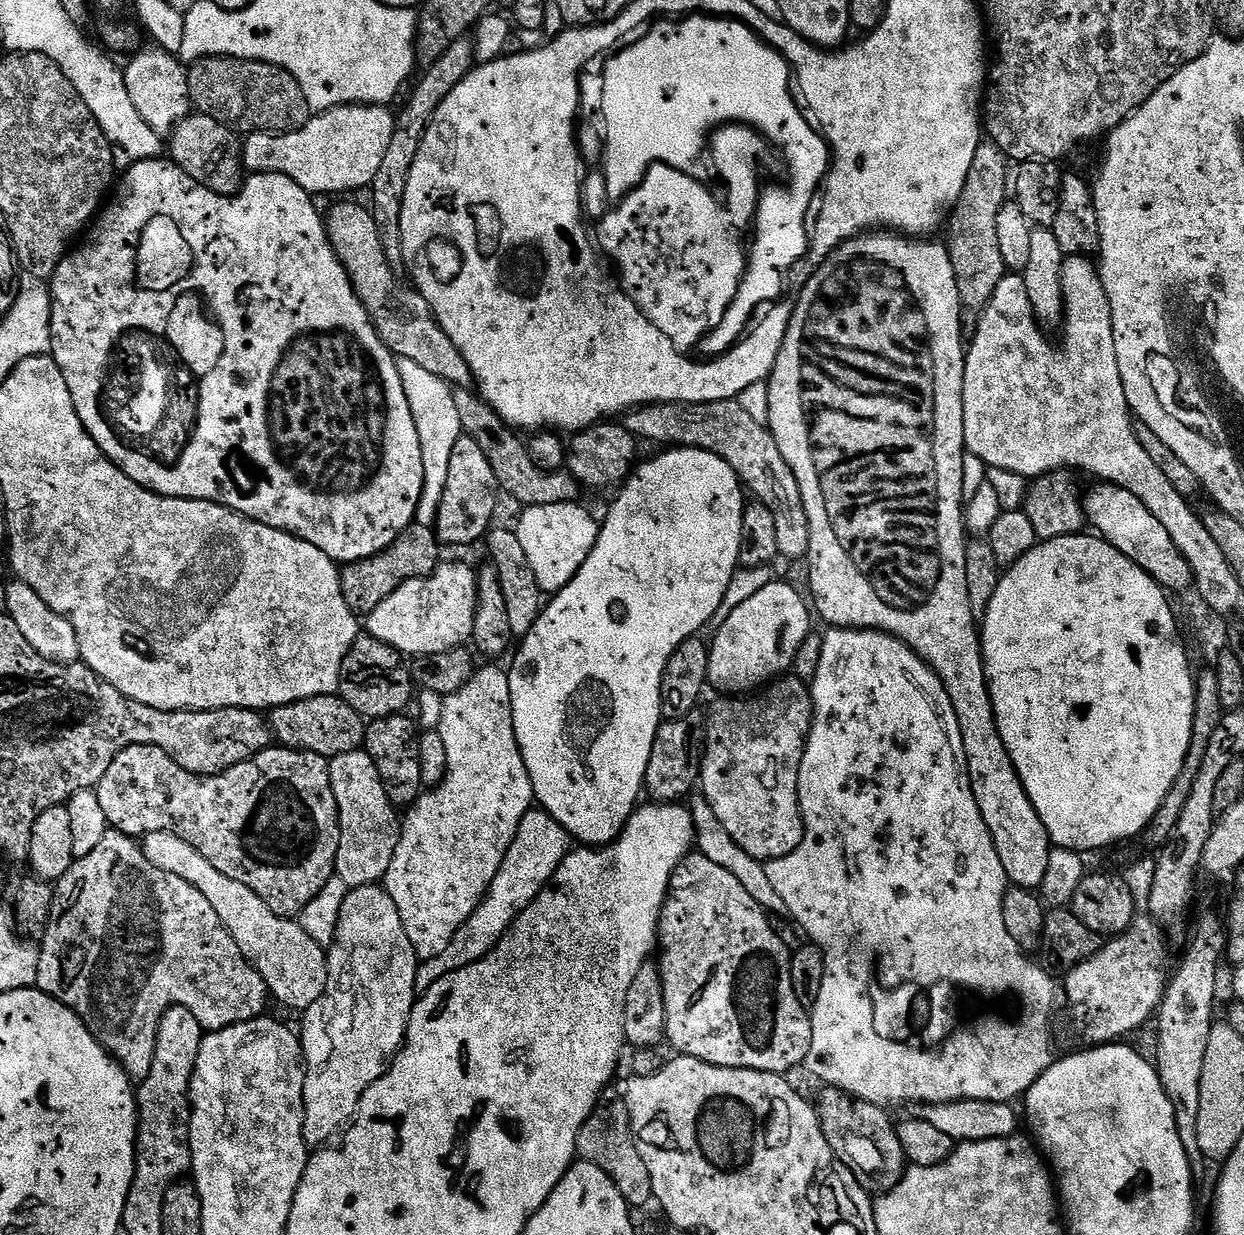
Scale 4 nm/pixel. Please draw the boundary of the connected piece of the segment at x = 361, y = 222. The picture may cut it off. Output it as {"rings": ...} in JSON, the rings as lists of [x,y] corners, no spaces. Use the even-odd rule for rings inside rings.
{"rings":[[[352,198],[345,200],[348,200],[345,204],[336,204],[329,212],[326,212],[328,240],[332,243],[334,254],[340,259],[366,314],[371,318],[372,325],[376,327],[376,333],[380,335],[381,342],[391,350],[393,356],[410,358],[410,362],[423,366],[429,374],[442,378],[453,388],[472,388],[474,381],[470,366],[466,366],[466,358],[462,358],[462,354],[450,342],[450,338],[446,338],[446,334],[440,323],[436,321],[436,315],[432,313],[430,306],[420,297],[415,287],[403,288],[396,281],[397,269],[392,268],[390,262],[386,262],[386,250],[382,250],[382,241],[378,239],[378,226],[374,226],[371,211],[365,205],[363,208],[362,205],[355,204]]]}

